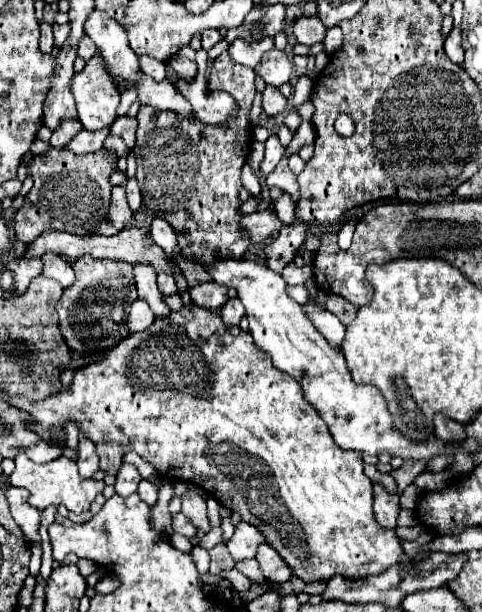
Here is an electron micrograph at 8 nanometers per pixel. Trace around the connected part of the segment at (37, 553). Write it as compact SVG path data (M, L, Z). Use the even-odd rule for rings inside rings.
M37 542L37 546L31 546L31 564L29 564L29 572L33 576L39 574L39 566L41 566L41 544Z

